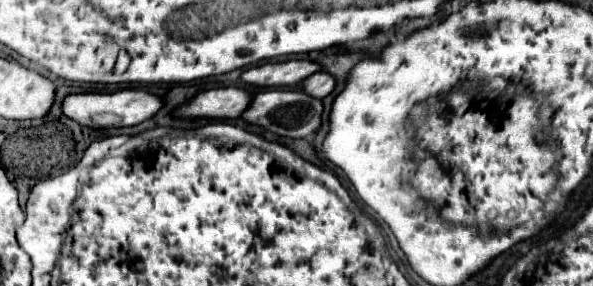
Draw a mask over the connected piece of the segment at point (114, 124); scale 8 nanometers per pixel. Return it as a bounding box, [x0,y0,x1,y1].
[62,88,162,128]

